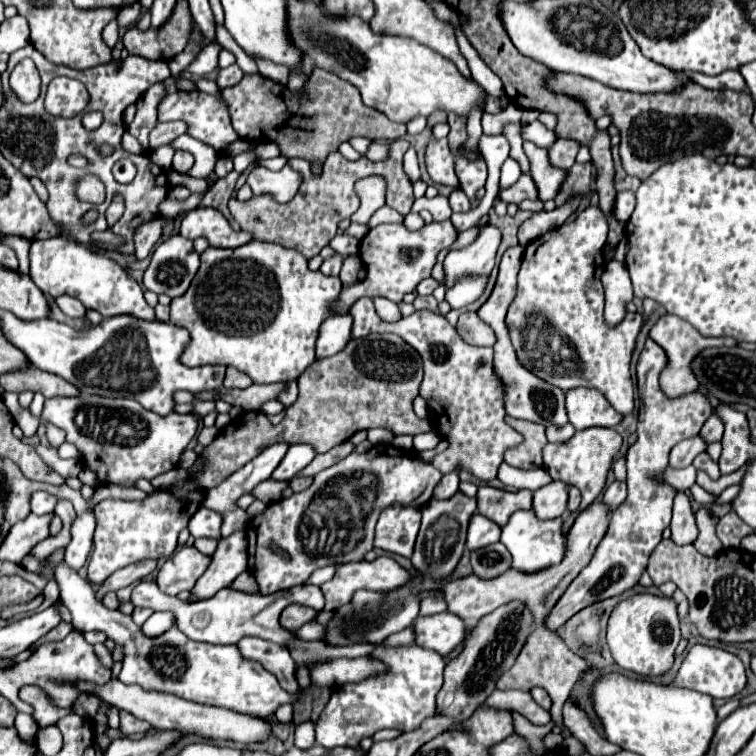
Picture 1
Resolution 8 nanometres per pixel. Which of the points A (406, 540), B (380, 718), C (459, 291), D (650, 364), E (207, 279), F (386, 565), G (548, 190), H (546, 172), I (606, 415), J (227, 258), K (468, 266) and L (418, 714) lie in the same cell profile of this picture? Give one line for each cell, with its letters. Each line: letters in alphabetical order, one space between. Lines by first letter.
A
B L
C
D
E J
F
G H
I
K

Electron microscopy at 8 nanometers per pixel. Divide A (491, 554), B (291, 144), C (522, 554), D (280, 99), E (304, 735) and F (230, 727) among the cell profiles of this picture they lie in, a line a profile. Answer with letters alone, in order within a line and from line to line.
A
B D
C
E
F

